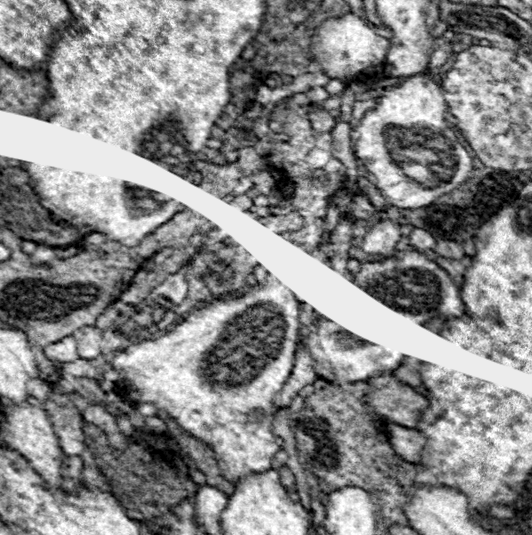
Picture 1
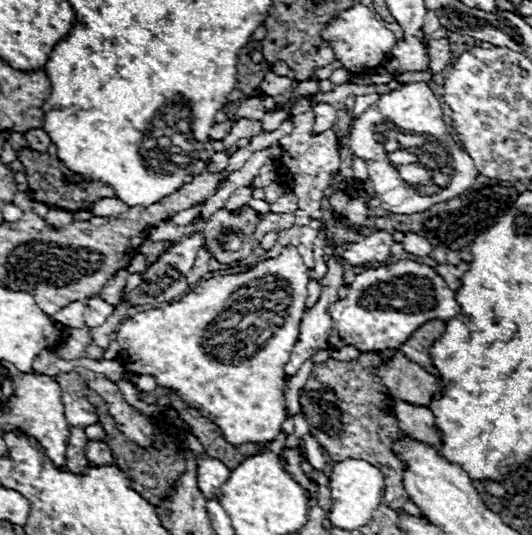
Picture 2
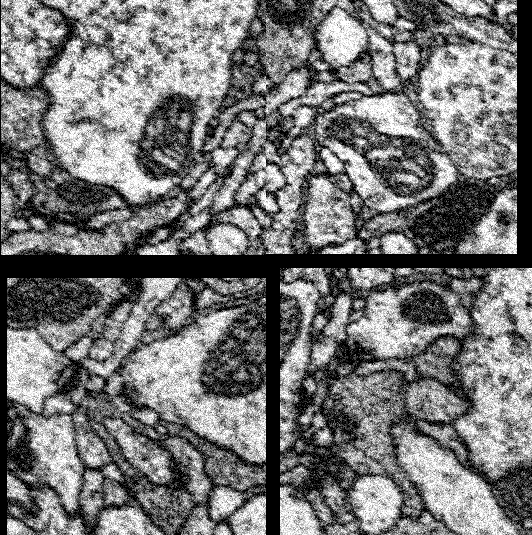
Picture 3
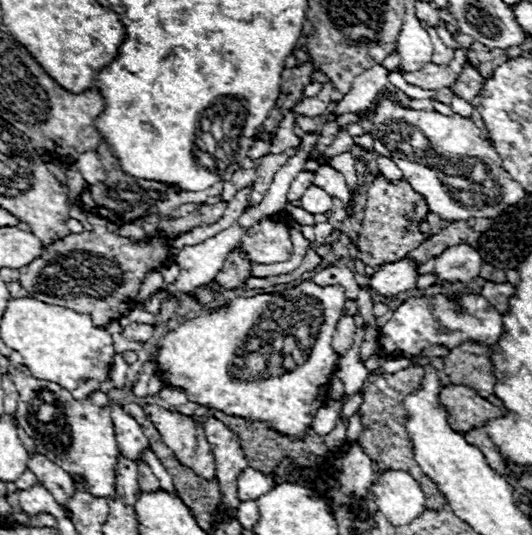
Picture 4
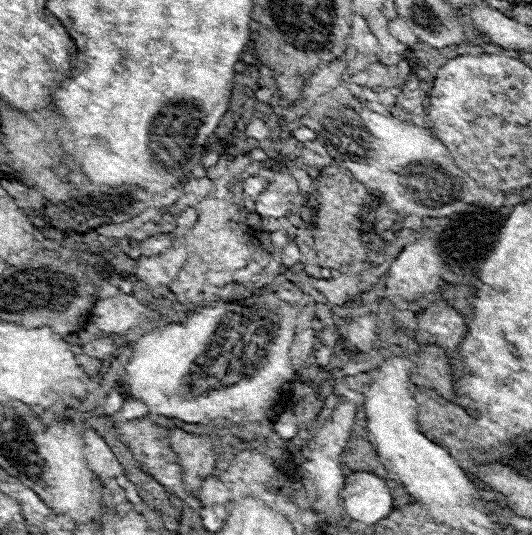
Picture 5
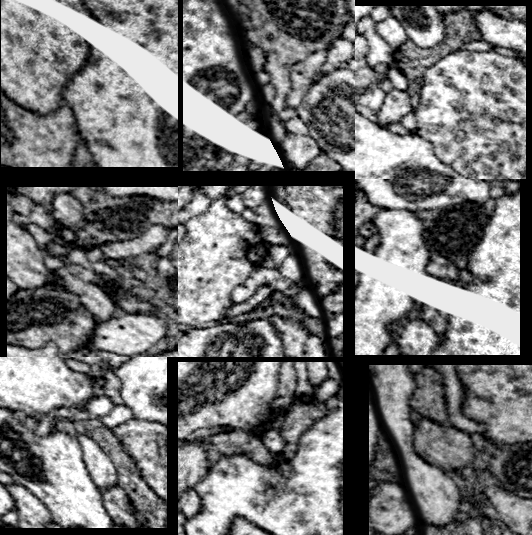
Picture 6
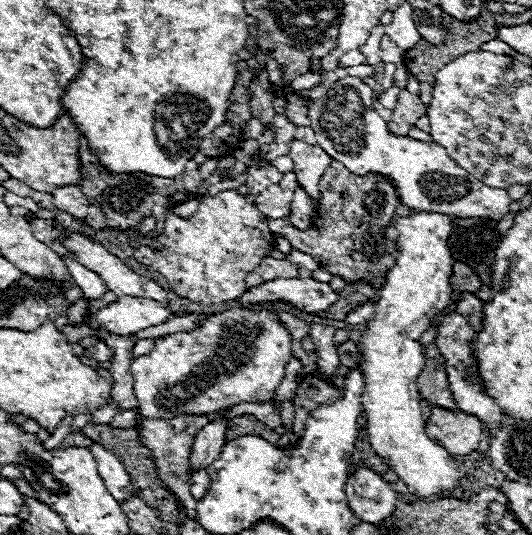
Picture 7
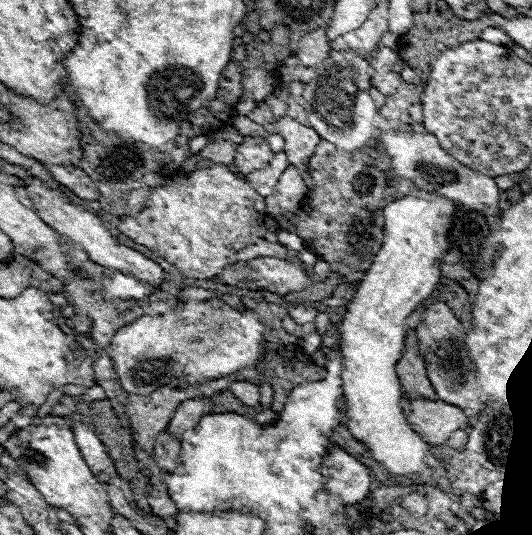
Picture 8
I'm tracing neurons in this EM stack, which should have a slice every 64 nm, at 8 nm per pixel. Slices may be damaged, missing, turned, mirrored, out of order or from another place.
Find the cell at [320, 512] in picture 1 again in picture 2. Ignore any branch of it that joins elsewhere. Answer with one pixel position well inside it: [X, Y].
[315, 453]

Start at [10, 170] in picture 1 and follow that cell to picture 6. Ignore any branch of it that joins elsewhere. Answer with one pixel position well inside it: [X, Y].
[65, 209]

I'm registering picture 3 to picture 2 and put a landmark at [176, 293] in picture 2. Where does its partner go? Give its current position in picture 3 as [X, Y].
[180, 323]

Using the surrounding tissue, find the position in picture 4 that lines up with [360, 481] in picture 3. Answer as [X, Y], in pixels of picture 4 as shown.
[381, 478]

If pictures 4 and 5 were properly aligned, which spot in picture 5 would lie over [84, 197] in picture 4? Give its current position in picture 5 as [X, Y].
[38, 212]

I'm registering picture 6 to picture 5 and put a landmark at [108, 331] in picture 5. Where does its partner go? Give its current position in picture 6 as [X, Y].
[113, 351]

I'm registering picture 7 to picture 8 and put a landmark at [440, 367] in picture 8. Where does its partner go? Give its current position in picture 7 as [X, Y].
[460, 380]

